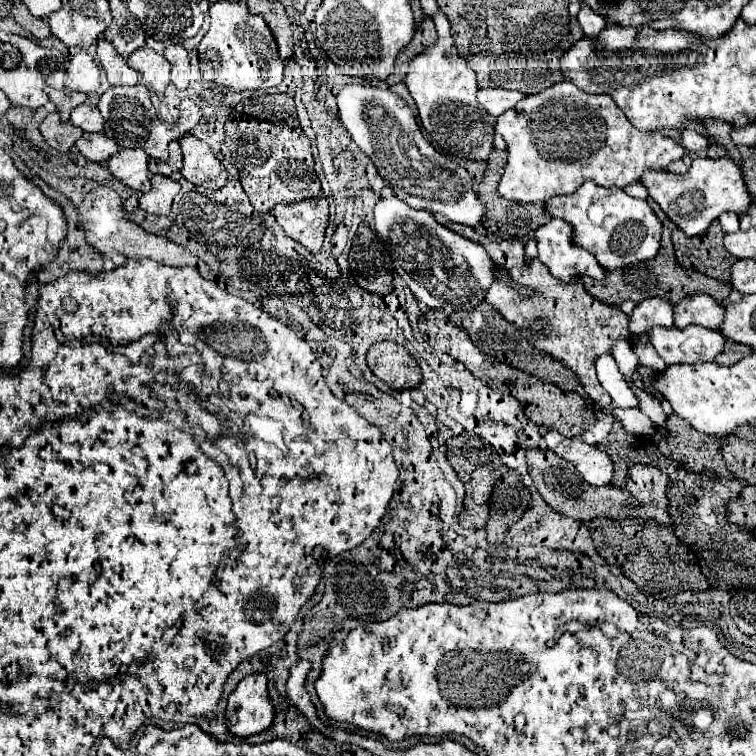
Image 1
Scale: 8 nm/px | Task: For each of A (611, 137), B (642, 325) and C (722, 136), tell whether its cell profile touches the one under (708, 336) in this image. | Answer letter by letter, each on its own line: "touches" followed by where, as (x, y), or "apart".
A: apart
B: touches (662, 327)
C: apart

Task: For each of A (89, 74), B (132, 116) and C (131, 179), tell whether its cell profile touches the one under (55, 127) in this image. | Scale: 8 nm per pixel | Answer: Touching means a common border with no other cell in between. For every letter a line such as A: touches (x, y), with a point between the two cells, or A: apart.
A: apart
B: apart
C: apart

